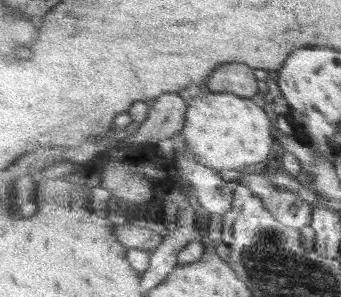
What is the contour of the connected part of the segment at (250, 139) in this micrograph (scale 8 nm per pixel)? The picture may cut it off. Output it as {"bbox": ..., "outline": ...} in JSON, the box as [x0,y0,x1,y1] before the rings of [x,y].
{"bbox":[182,92,276,171],"outline":[[[212,92],[212,94],[194,93],[192,100],[188,101],[187,122],[182,134],[185,136],[190,147],[200,157],[200,163],[208,165],[216,170],[240,171],[246,166],[266,162],[272,156],[272,148],[276,144],[275,113],[269,107],[258,106],[254,99],[244,97],[236,93]]]}

